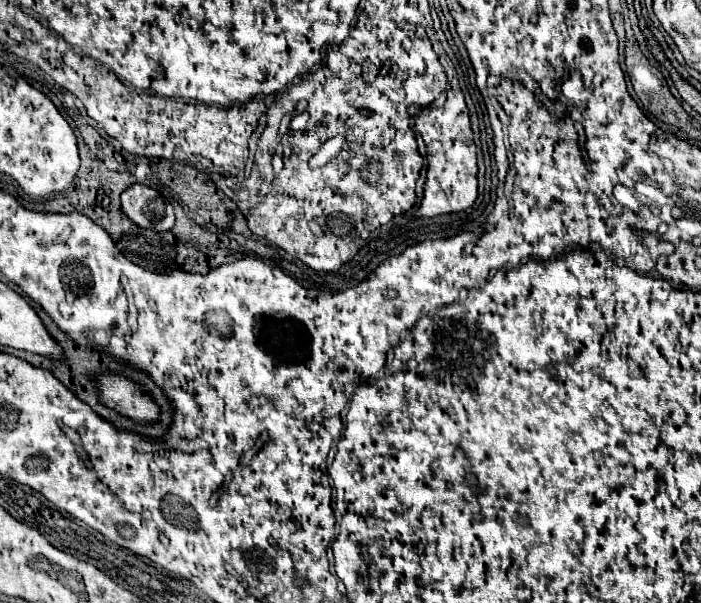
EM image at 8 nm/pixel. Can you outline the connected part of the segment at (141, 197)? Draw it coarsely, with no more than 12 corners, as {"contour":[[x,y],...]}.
{"contour":[[150,186],[122,192],[122,212],[140,228],[174,226],[170,202]]}

